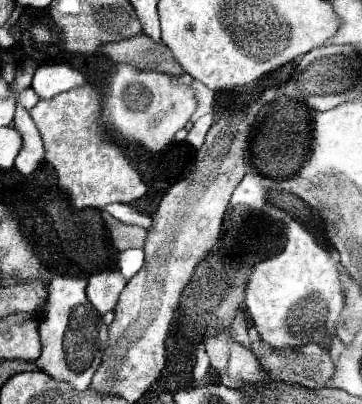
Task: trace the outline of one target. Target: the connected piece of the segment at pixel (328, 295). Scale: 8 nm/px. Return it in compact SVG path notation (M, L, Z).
M302 225L296 227L294 241L286 245L286 249L270 259L264 259L252 267L248 287L246 287L246 309L254 321L256 331L260 333L262 341L274 349L282 347L300 347L308 343L322 343L328 335L336 331L336 325L342 321L344 309L344 289L340 283L340 263L338 255L328 251L324 245L316 241L316 237Z

